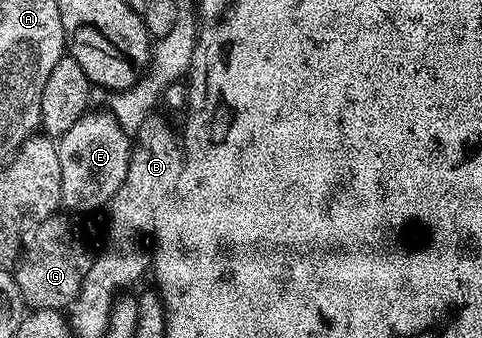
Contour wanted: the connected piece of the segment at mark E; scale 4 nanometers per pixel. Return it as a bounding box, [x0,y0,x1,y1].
[57,112,132,211]

